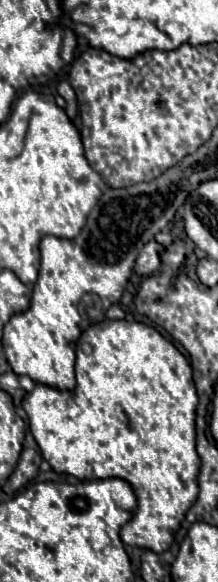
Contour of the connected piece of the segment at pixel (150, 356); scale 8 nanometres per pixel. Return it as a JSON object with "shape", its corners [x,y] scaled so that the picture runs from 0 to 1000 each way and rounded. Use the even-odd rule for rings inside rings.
{"shape":[[[477,550],[477,553],[431,557],[404,567],[385,567],[367,584],[349,588],[349,667],[339,667],[339,674],[248,670],[248,667],[165,660],[156,670],[128,674],[101,687],[101,701],[128,711],[138,742],[147,742],[174,770],[183,770],[193,787],[239,801],[248,811],[321,814],[321,818],[349,818],[358,825],[440,825],[440,821],[514,821],[523,818],[523,821],[578,825],[615,838],[615,849],[633,856],[633,873],[615,880],[615,890],[569,900],[569,911],[550,911],[550,924],[560,924],[569,935],[706,945],[706,948],[771,945],[771,938],[798,928],[798,914],[817,911],[817,904],[844,893],[862,873],[890,866],[890,859],[908,852],[899,821],[908,821],[917,787],[899,780],[899,739],[890,739],[899,694],[908,694],[908,680],[899,680],[899,667],[890,667],[890,656],[881,656],[881,632],[872,632],[862,619],[706,560],[679,560],[679,557],[651,557],[651,553],[578,553],[578,550]]]}

